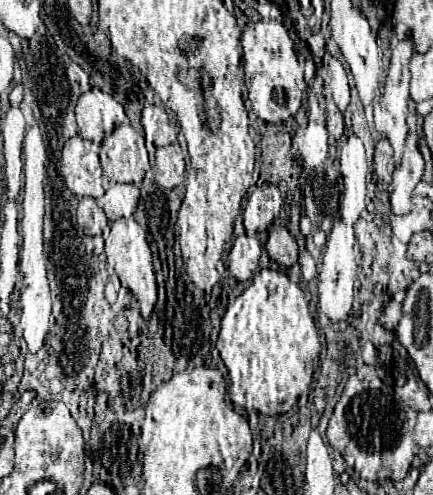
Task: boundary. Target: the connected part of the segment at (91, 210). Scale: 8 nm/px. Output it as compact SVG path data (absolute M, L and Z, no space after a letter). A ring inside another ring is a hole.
M80 198L78 204L78 226L86 236L100 236L108 218L94 198Z

